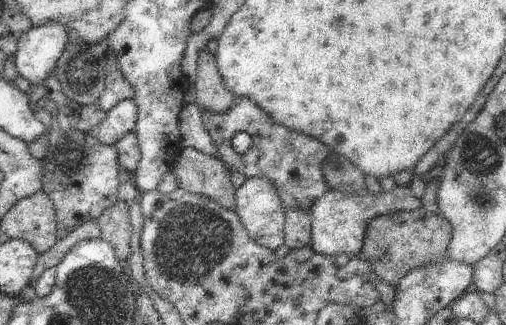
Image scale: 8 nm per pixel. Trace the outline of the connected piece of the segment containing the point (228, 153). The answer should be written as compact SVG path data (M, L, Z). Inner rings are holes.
M250 98L236 99L235 105L224 114L204 112L205 129L214 141L221 161L229 165L231 172L245 174L246 178L269 178L282 199L285 211L313 209L314 203L329 190L321 164L329 155L331 147L318 139L294 132L280 126ZM235 133L249 133L253 145L247 153L237 154L231 147Z

